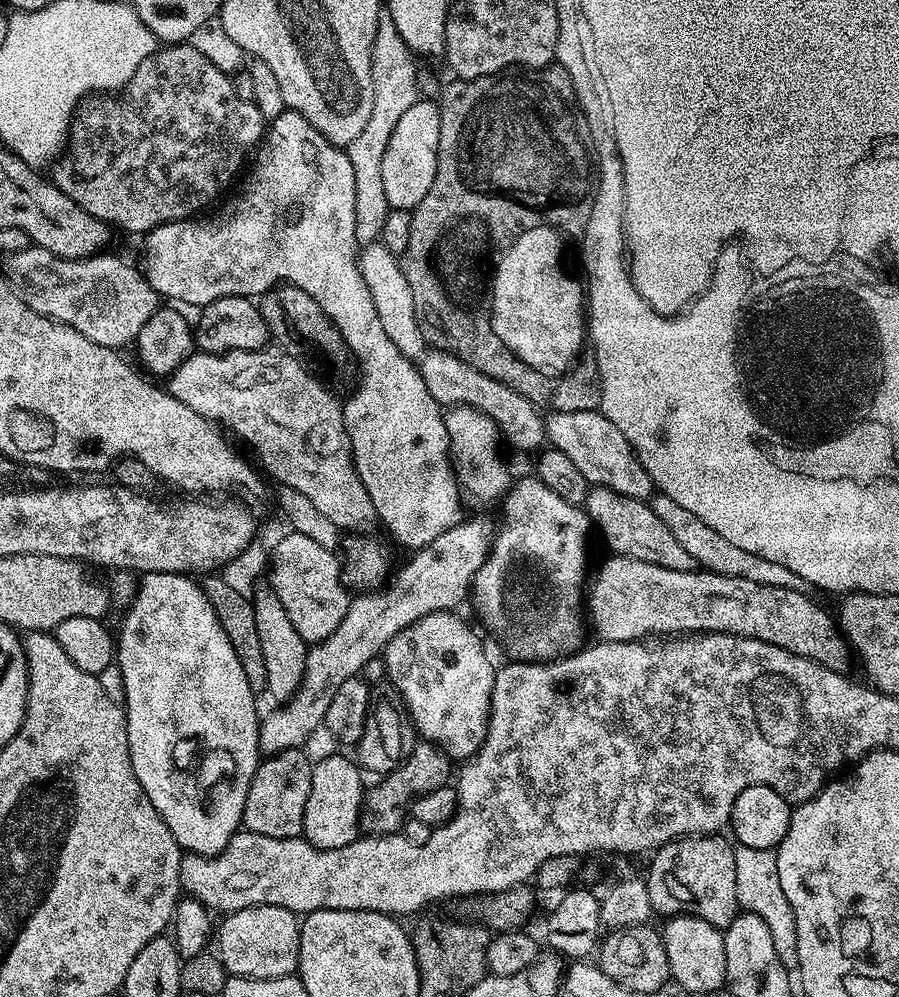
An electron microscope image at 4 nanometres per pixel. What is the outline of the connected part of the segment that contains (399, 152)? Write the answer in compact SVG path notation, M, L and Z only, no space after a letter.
M421 98L410 106L398 120L387 143L382 160L382 186L391 209L412 211L426 196L433 184L437 168L438 138L441 136L441 114L439 105L432 99Z

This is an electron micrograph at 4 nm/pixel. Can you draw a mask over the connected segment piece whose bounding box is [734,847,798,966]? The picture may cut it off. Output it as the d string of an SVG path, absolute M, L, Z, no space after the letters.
M737 847L734 858L734 878L741 909L754 913L766 922L766 927L770 930L770 938L774 940L774 950L778 958L785 966L795 965L798 954L798 930L794 910L790 902L786 902L786 894L782 894L782 882L778 882L778 862L775 851L771 848L754 850Z

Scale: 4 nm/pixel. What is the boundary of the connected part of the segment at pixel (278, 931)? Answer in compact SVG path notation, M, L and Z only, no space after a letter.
M259 904L229 912L219 921L214 948L229 976L245 976L251 980L269 980L293 975L300 966L300 925L297 913L282 906Z

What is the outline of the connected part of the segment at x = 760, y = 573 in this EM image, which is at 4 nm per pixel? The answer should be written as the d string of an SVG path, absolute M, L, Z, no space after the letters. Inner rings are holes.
M656 494L651 497L650 503L654 514L662 518L662 523L668 527L670 534L674 534L674 539L686 549L686 554L690 554L693 565L699 566L703 571L726 574L730 578L747 578L749 582L762 582L766 586L782 586L799 592L805 591L804 580L798 578L794 570L786 570L786 566L778 566L778 562L766 562L766 558L758 558L758 554L750 554L750 550L734 546L734 542L722 538L718 530L710 530L710 526L706 526L706 522L702 522L698 514L690 514L690 510L678 506L674 498Z

